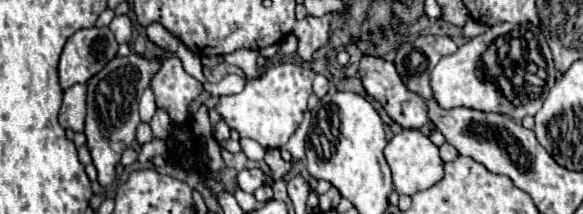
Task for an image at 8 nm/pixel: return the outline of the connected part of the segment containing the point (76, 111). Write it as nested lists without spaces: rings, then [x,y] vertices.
[[[85,84],[71,86],[63,92],[63,104],[61,104],[61,110],[59,110],[61,128],[69,128],[73,132],[83,132],[85,92],[87,92]]]

